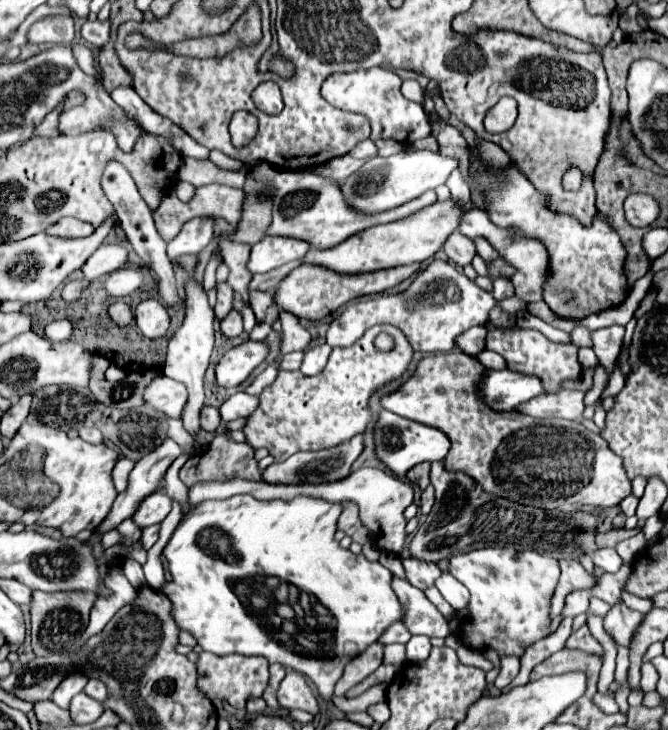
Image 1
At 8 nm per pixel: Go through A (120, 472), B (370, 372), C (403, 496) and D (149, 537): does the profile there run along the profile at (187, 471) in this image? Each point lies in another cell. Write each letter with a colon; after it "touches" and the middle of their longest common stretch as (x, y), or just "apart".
A: apart
B: touches (250, 445)
C: touches (225, 480)
D: apart

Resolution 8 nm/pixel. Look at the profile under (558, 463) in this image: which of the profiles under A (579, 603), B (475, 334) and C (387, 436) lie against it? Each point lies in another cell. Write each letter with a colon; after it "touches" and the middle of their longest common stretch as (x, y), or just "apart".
A: apart
B: touches (466, 353)
C: touches (425, 425)

